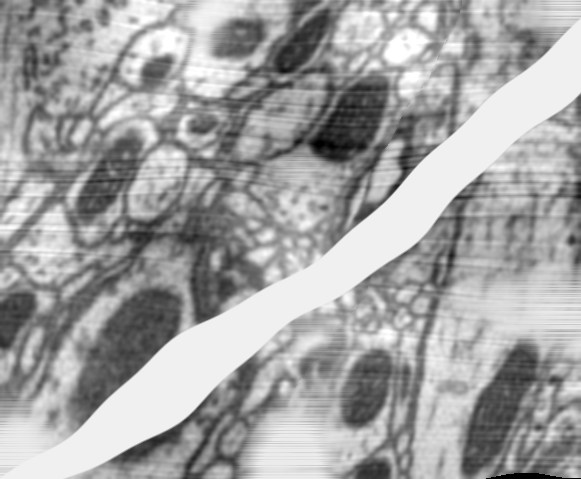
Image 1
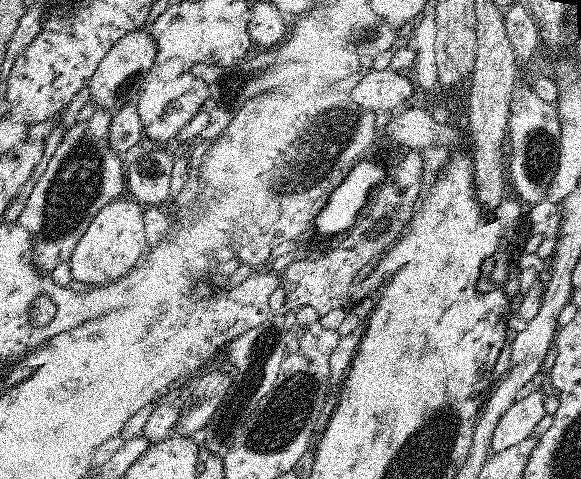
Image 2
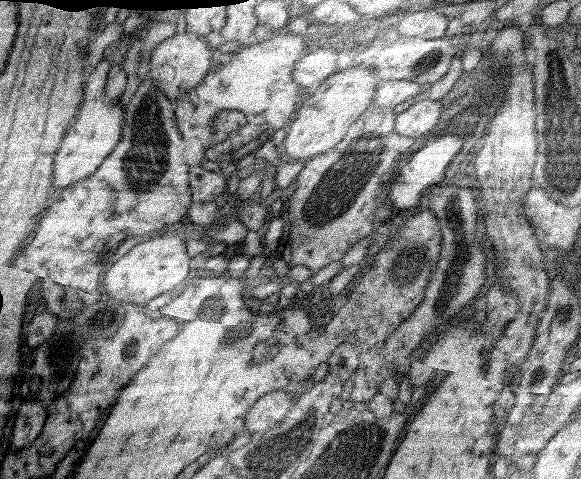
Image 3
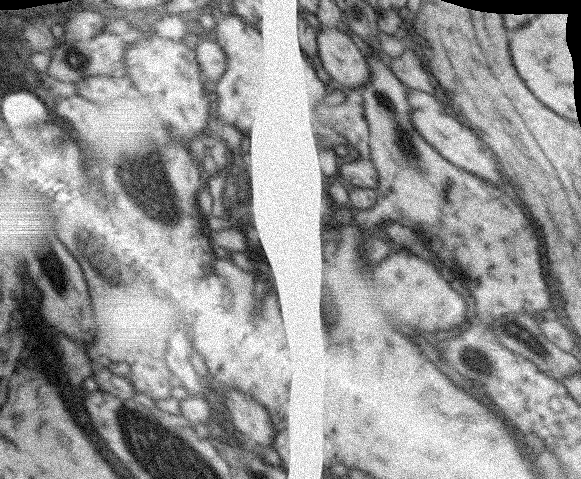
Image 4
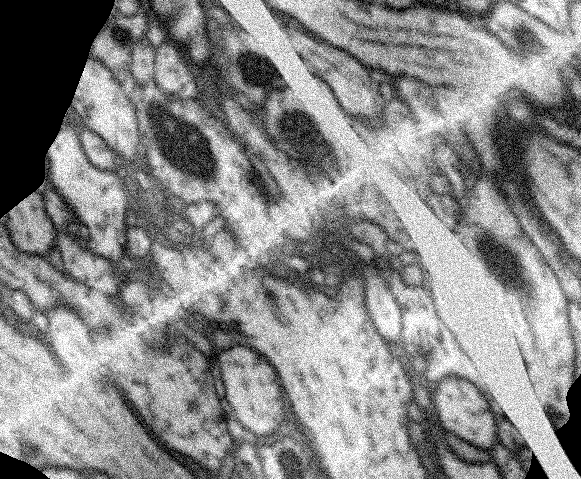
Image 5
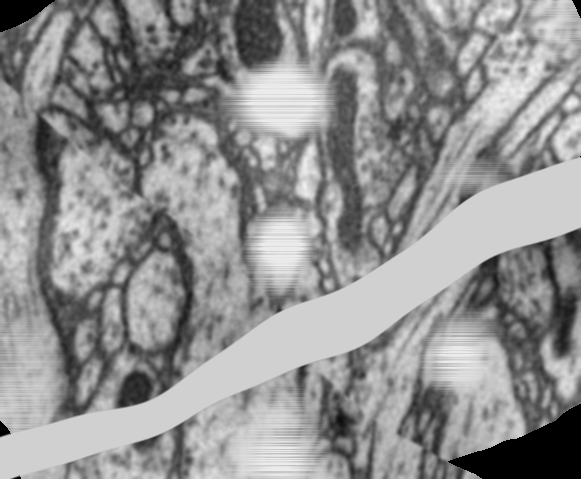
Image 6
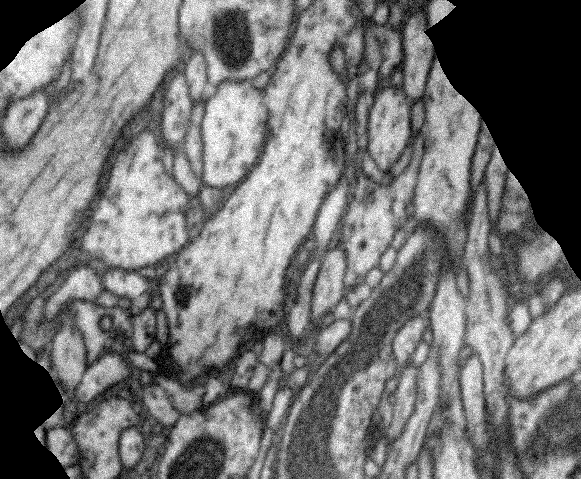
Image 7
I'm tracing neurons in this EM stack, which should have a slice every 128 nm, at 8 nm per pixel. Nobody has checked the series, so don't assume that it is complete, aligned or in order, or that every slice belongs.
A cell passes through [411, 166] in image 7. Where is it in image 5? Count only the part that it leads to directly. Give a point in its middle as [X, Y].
[422, 327]

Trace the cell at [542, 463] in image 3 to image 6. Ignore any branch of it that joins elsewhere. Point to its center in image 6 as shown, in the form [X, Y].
[573, 141]

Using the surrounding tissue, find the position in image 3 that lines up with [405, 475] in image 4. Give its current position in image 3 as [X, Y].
[161, 476]

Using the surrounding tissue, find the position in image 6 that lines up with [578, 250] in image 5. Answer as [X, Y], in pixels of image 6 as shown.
[436, 409]

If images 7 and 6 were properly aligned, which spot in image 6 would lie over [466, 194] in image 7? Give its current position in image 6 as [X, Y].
[398, 422]

